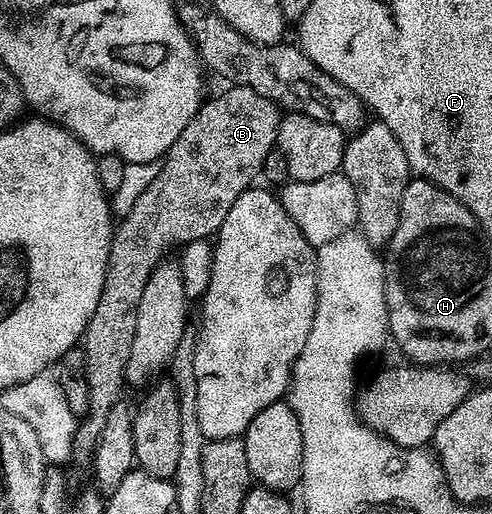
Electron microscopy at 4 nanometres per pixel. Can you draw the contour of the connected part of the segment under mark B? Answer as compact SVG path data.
M231 85L227 87L226 92L218 95L216 98L207 99L202 106L199 107L196 116L189 122L188 127L184 128L180 136L177 137L175 144L166 154L166 157L161 159L162 167L160 172L152 184L148 184L148 188L144 188L144 192L140 196L140 200L136 200L136 204L132 204L132 208L126 214L121 215L122 222L113 227L112 237L110 239L110 255L108 256L108 268L104 276L104 288L100 292L100 304L96 304L96 312L92 312L92 320L88 320L88 328L86 333L82 335L80 348L84 352L84 360L86 361L86 379L88 380L88 402L90 412L85 415L78 423L78 431L74 433L74 449L80 455L89 455L94 447L98 445L98 437L101 430L104 428L104 416L108 416L108 412L112 412L112 408L117 402L123 401L122 386L127 385L126 381L126 365L128 364L128 355L132 352L132 336L136 336L136 312L140 308L140 296L144 293L144 284L148 284L148 276L152 276L154 269L161 264L167 257L166 254L170 249L181 248L186 243L192 240L200 240L201 238L210 240L217 235L220 227L224 224L224 216L228 216L228 208L232 208L232 204L236 204L236 200L244 191L251 189L251 186L256 178L261 175L264 159L268 156L268 152L275 149L278 141L278 124L280 121L280 107L278 103L268 100L264 96L260 96L260 92L256 92L247 86Z

